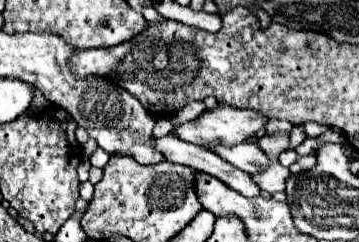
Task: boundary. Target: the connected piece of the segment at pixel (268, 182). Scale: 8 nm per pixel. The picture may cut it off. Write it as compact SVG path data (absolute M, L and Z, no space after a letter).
M272 161L264 171L252 175L252 179L254 179L254 183L258 183L258 187L262 189L264 195L272 195L276 191L284 191L286 189L284 183L286 183L286 179L290 175L292 173L286 167L282 167L280 163L274 163Z

